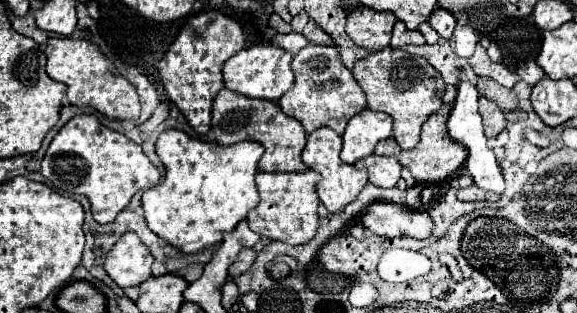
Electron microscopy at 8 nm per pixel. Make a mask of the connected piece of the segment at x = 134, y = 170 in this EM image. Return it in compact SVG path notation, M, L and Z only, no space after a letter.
M95 114L75 116L57 132L41 162L41 174L51 182L51 188L63 196L87 196L93 218L99 224L115 220L139 190L161 182L159 170L149 162L141 146L103 126Z

